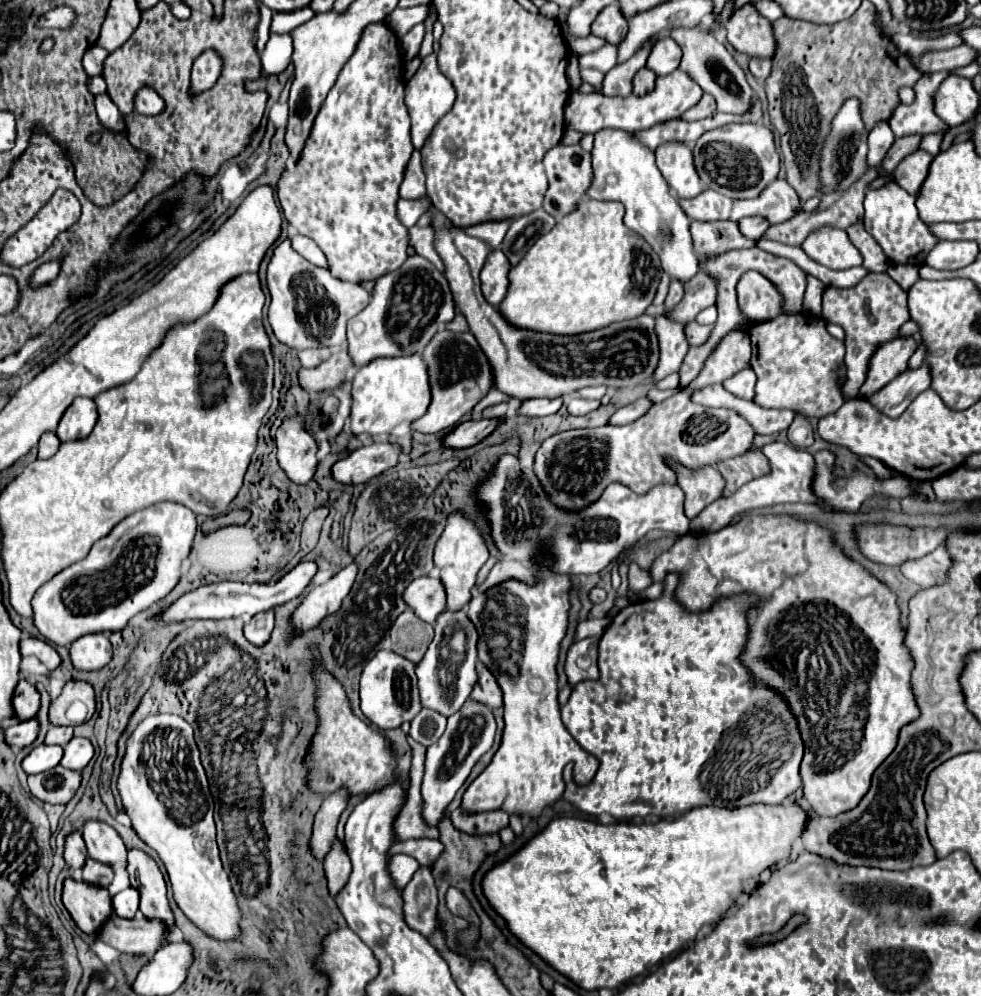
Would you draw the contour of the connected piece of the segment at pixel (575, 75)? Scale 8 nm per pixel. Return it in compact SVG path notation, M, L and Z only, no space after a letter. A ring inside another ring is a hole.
M572 56L570 62L568 62L568 68L566 68L566 76L568 76L568 82L574 90L580 88L582 80L580 80L580 68L578 68L578 56Z

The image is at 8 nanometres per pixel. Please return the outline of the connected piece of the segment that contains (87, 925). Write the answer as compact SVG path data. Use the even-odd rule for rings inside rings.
M72 878L64 882L62 900L76 926L90 936L94 936L112 914L112 898L106 888L90 888L90 884Z

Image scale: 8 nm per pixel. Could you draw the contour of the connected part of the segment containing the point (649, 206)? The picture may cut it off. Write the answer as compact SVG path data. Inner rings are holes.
M606 128L598 130L594 138L594 184L590 186L588 198L622 202L626 208L624 224L652 246L652 250L660 256L664 272L682 282L690 280L690 276L700 270L698 256L694 254L690 240L690 220L680 208L678 200L670 194L668 184L654 162L654 152L640 140L636 140L632 132L626 130Z

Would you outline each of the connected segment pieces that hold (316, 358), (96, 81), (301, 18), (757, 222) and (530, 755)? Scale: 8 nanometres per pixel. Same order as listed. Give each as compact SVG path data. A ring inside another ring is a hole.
M310 348L310 350L302 350L298 352L298 358L300 358L300 364L304 368L316 368L318 364L322 364L324 360L330 358L330 348Z
M101 75L89 77L88 80L86 80L86 84L88 84L88 90L90 90L94 96L105 93L107 89L106 83Z
M305 7L302 14L300 14L300 12L302 12L302 10L296 10L296 12L290 12L290 14L286 14L286 12L274 14L270 32L274 32L274 34L284 34L284 32L286 32L286 34L288 34L288 32L292 32L296 26L308 22L308 20L315 15L310 7Z
M750 216L750 218L742 218L740 220L740 230L746 238L752 238L752 240L760 240L762 234L768 230L770 222L762 216Z
M540 568L538 574L542 574L542 582L534 586L526 586L516 580L508 580L502 586L496 586L488 590L484 596L486 600L470 600L468 604L468 618L474 622L478 630L478 660L484 662L484 666L496 676L496 682L504 694L504 734L502 744L498 752L494 754L492 762L482 770L482 774L468 786L468 790L462 796L462 812L492 812L492 810L504 810L510 816L530 816L538 818L546 806L552 806L558 802L564 794L564 780L562 780L562 768L568 762L574 763L574 779L577 784L586 785L595 776L598 770L598 760L582 748L578 748L576 740L566 732L562 718L560 718L560 706L558 706L558 676L556 676L556 662L558 662L558 650L560 642L566 634L568 626L568 596L570 596L570 578L568 576L554 576L552 572L546 572L546 568ZM510 598L518 598L518 610L514 620L514 606L510 606Z

